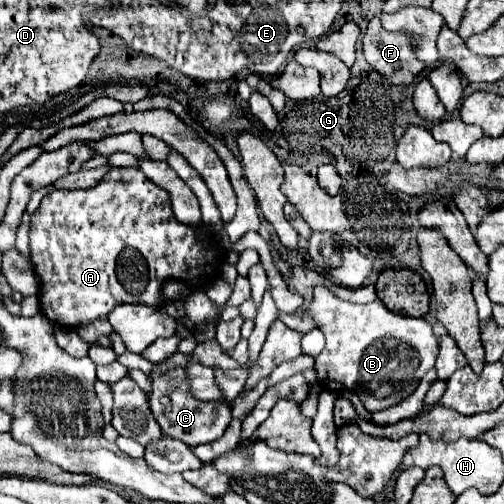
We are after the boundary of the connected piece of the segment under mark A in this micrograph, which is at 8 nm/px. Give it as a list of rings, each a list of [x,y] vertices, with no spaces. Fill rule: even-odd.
[[[110,167],[92,189],[52,191],[42,199],[30,223],[30,261],[40,281],[40,311],[62,327],[80,327],[106,317],[122,303],[162,307],[162,285],[166,281],[194,283],[196,287],[202,279],[208,279],[210,271],[216,273],[218,265],[226,261],[226,251],[218,247],[218,239],[216,243],[212,241],[214,237],[216,233],[208,231],[208,241],[202,241],[196,229],[192,231],[192,227],[176,221],[168,191],[154,185],[140,169]]]

